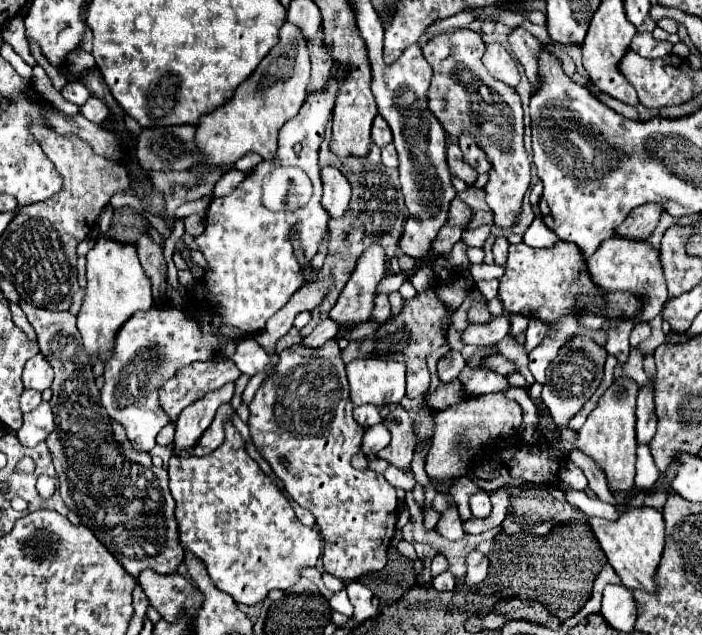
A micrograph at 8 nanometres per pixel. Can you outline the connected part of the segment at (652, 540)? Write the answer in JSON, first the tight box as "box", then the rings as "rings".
{"box":[589,507,665,589],"rings":[[[633,507],[623,511],[617,521],[607,521],[601,517],[591,517],[589,527],[595,533],[601,549],[607,555],[607,561],[621,577],[621,583],[629,589],[647,589],[655,587],[653,575],[661,561],[663,543],[665,543],[665,523],[663,513],[655,507]]]}

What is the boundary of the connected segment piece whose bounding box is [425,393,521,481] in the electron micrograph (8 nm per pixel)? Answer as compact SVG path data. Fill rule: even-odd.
M489 393L481 397L471 397L463 399L453 407L447 407L443 411L437 411L437 417L433 417L435 423L435 435L433 435L433 445L427 453L425 459L425 471L431 479L439 481L449 481L459 475L467 473L469 459L475 449L485 447L487 443L493 443L499 435L507 437L509 433L515 433L521 425L521 407L517 401L507 399L503 393ZM461 435L469 437L469 449L459 449L459 439Z

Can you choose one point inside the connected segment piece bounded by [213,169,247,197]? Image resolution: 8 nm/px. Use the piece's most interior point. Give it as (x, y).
(231, 179)

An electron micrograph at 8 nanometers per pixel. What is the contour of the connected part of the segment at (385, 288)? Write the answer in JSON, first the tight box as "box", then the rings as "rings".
{"box":[377,273,407,295],"rings":[[[399,273],[399,275],[387,275],[387,277],[379,283],[379,287],[377,287],[377,295],[379,295],[379,293],[391,293],[391,291],[397,291],[405,279],[407,279],[407,277],[401,275],[401,273]]]}

